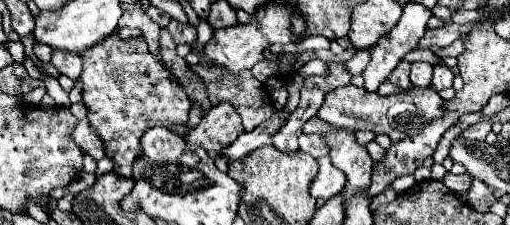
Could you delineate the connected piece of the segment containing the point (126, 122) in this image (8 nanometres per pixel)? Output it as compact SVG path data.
M119 28L81 54L83 102L91 112L89 122L105 142L105 152L115 160L115 172L131 178L133 160L141 154L139 140L147 128L185 124L191 108L187 92L171 80L171 72L155 60L143 36L123 40Z

